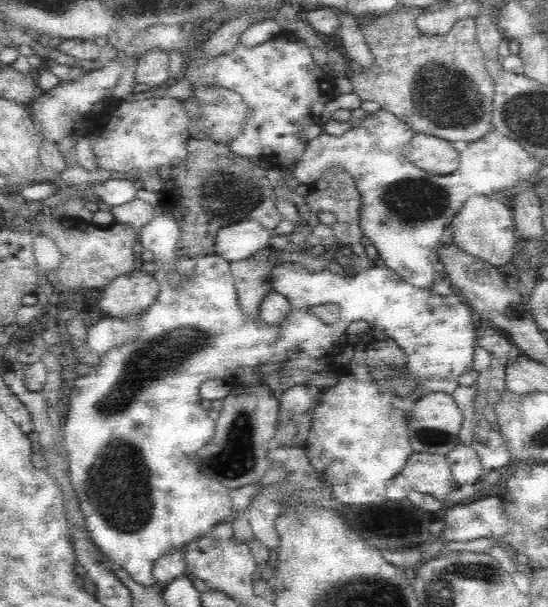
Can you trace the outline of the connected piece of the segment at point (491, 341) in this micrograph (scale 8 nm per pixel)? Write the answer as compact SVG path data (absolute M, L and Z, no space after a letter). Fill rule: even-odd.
M485 322L477 330L477 348L483 348L491 354L491 366L487 370L479 372L475 386L479 388L479 392L485 392L485 394L487 394L487 390L497 390L499 394L503 394L507 390L505 366L507 366L507 362L517 360L521 356L521 352L517 350L517 346L511 342L511 338L507 334L503 334L501 330L497 330L495 326L489 326Z

